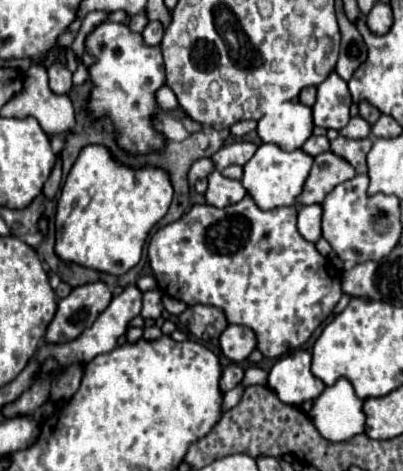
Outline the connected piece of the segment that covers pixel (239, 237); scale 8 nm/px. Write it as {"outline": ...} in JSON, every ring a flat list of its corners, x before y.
{"outline":[[250,195,224,209,194,205,184,217,158,229,150,239,148,259,158,289,168,297,188,303,190,307,212,305,222,309,230,323,254,331,256,347,264,357,276,359,298,349,332,313,334,305,342,297,342,289,340,271,316,251,314,243,302,239,298,233,296,213,294,205,262,211,254,205]]}

